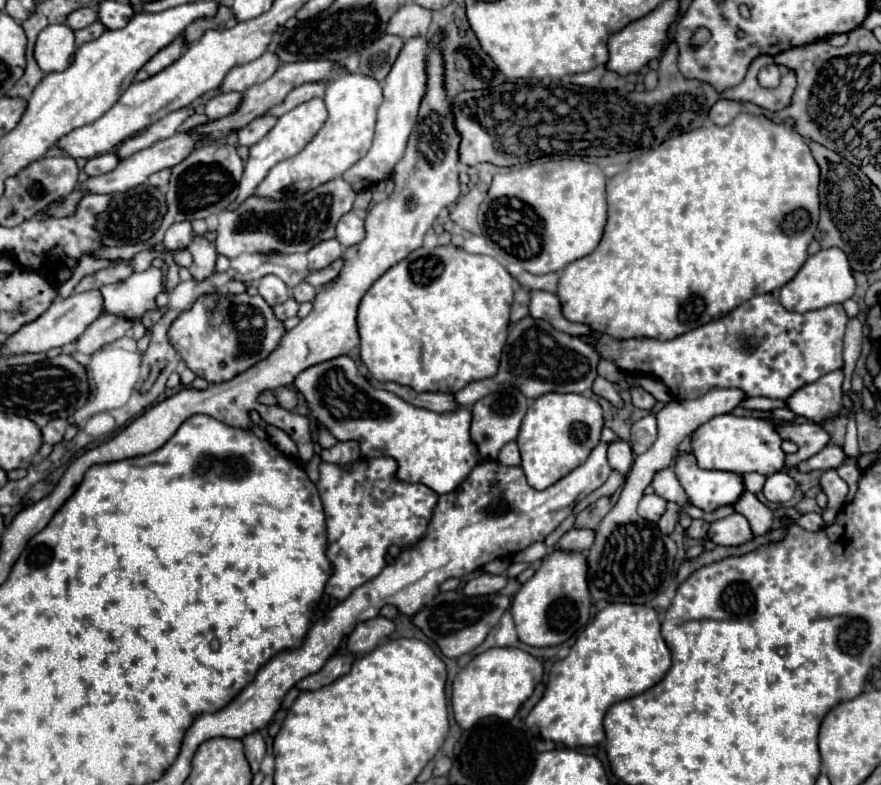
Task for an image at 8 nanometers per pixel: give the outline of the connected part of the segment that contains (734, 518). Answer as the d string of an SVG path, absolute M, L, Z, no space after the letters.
M734 512L726 518L720 518L720 520L712 522L710 528L708 528L708 538L714 544L732 548L732 546L740 546L740 544L752 540L754 536L752 536L748 520L742 514Z

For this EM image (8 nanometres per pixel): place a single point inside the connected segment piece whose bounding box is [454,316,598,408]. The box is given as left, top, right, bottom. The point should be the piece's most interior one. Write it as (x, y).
(536, 359)

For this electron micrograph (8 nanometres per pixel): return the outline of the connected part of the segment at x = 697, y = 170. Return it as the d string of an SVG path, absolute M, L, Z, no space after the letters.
M738 114L728 126L702 126L698 130L690 130L688 134L680 134L676 138L670 138L668 142L662 142L656 150L640 156L630 172L616 174L606 184L608 194L608 224L602 236L602 242L598 248L568 264L560 276L558 282L558 298L562 302L562 314L570 322L582 322L590 324L596 332L608 334L612 338L656 338L656 340L672 340L688 330L694 330L698 326L708 324L710 320L716 320L736 306L740 306L744 300L766 294L772 290L782 288L786 282L790 282L800 266L808 258L808 244L814 238L814 232L820 218L820 166L816 166L816 160L812 158L810 146L802 140L800 134L794 130L794 122L788 118L784 122L772 122L766 116L752 116L752 114Z

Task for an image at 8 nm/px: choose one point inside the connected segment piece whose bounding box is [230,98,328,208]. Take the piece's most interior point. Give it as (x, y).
(294, 130)

